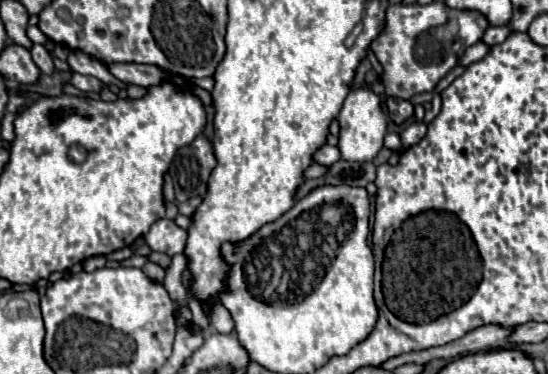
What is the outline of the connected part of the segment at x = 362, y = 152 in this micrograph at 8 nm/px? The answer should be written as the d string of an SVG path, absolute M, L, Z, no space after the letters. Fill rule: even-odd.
M368 86L352 88L344 100L344 106L338 116L340 122L340 152L348 162L366 162L372 160L384 146L386 134L386 114L382 112L382 100Z

